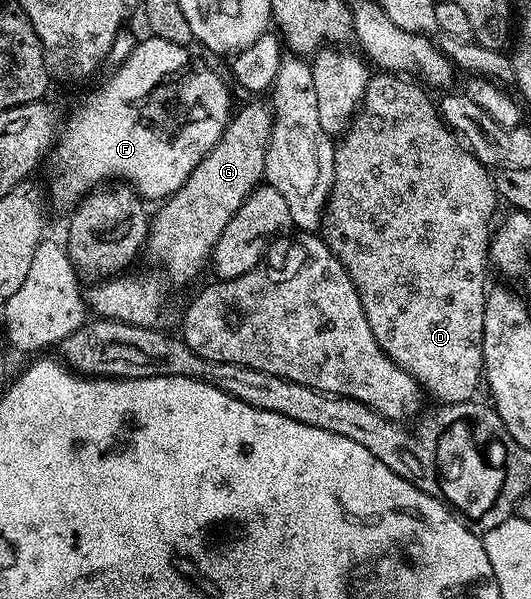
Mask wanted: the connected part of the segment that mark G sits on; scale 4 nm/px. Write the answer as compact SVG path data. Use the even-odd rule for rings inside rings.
M252 99L249 105L244 105L233 112L228 125L224 129L224 135L220 142L204 156L202 163L190 171L186 183L178 187L178 191L172 194L159 206L157 213L150 217L150 232L146 242L146 253L149 253L158 264L164 265L168 272L169 282L177 281L184 285L192 281L200 273L200 268L211 258L222 231L226 231L226 223L234 219L238 207L257 189L264 181L264 168L266 167L266 151L272 134L272 110L263 100Z

